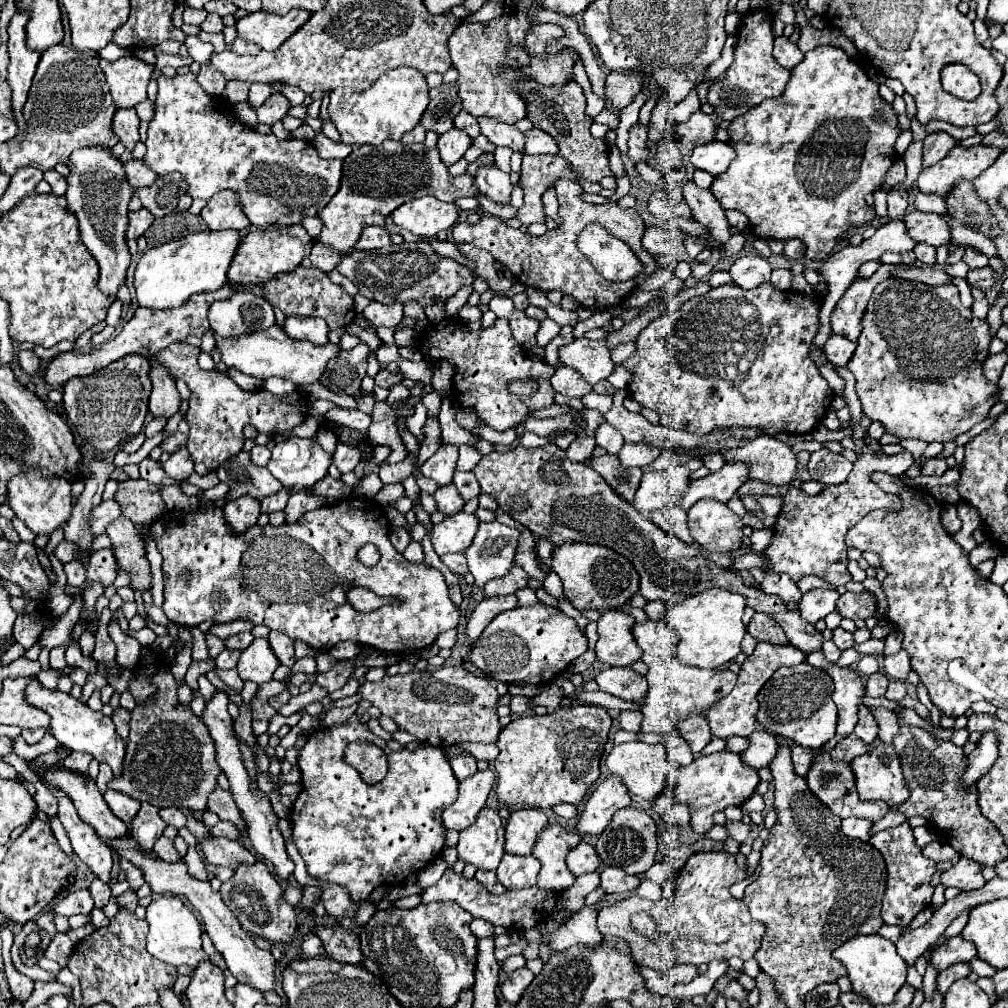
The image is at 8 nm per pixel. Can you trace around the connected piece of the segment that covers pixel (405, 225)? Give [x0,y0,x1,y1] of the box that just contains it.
[392,195,460,237]

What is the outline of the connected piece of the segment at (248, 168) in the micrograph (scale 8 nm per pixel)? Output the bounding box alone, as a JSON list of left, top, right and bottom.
[144,75,342,227]

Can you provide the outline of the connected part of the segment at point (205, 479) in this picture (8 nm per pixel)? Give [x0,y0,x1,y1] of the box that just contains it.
[188,471,220,489]

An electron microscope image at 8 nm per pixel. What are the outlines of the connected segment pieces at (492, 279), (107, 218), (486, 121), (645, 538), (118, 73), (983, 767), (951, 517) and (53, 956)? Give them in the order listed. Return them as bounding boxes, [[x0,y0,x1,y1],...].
[[458,243,512,291],[68,149,132,297],[476,117,524,151],[474,445,824,655],[100,55,154,107],[964,731,998,787],[940,505,960,533],[44,932,74,967]]

